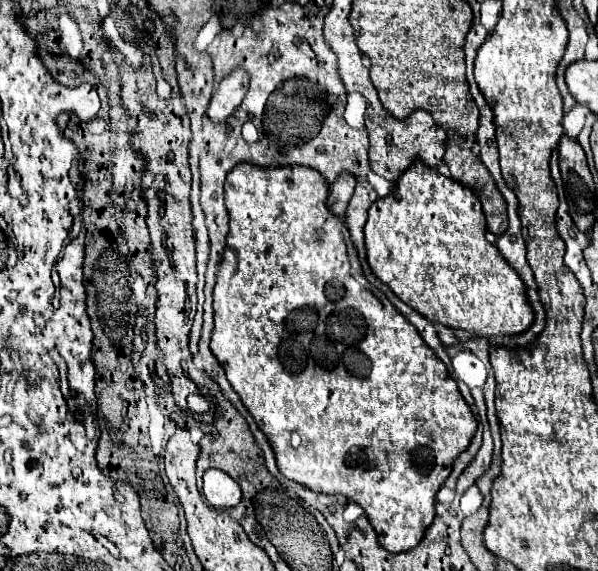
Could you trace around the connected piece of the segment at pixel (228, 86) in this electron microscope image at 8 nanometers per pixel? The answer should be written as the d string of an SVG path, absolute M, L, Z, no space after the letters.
M236 69L230 75L226 75L220 81L218 91L210 99L210 105L208 105L210 121L212 123L226 121L238 109L238 105L242 103L246 89L248 89L248 77L242 69Z

